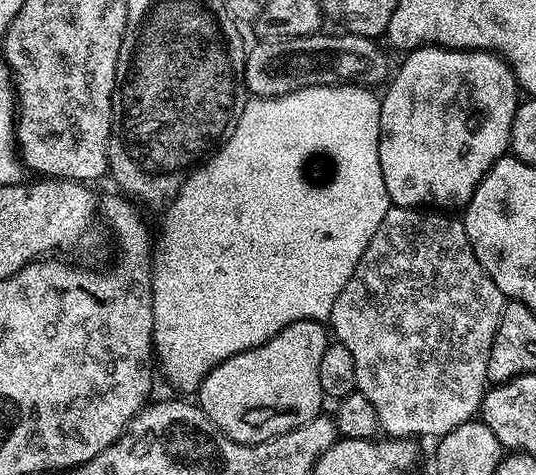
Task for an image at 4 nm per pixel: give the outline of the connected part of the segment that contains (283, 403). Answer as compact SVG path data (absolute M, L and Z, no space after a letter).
M322 321L295 322L279 330L275 338L212 368L201 383L199 407L214 428L240 444L258 444L294 432L322 411L319 362L330 342L330 333Z

